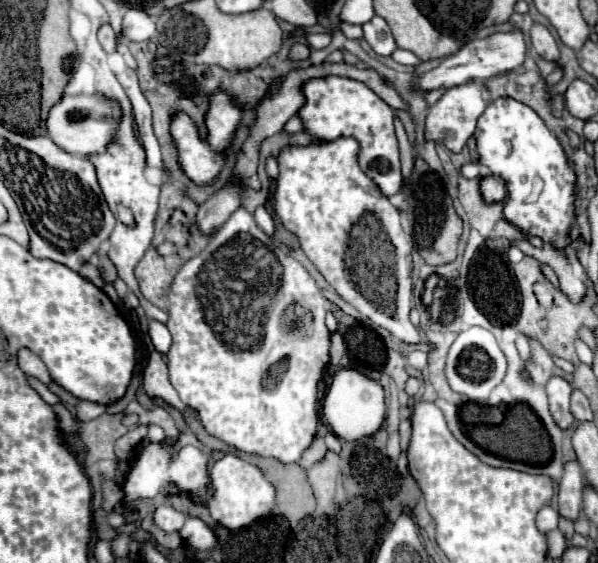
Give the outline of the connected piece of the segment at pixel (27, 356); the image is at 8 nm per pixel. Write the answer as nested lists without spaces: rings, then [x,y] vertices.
[[[21,348],[21,350],[17,352],[17,362],[19,362],[19,368],[21,368],[27,376],[35,376],[35,378],[39,378],[39,380],[45,382],[45,384],[51,382],[51,376],[49,376],[43,360],[41,360],[39,356],[35,356],[31,350]]]

